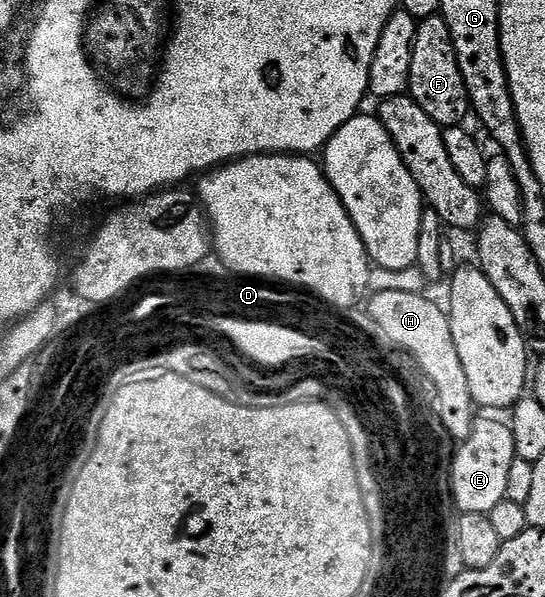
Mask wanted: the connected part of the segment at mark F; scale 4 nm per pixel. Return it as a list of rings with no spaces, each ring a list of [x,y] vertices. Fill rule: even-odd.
[[[441,16],[425,18],[419,22],[413,44],[409,96],[414,102],[421,104],[425,112],[429,112],[438,126],[444,128],[460,125],[464,121],[463,117],[471,110],[471,99],[467,97],[465,80],[457,64],[457,52],[453,48],[451,33]]]

